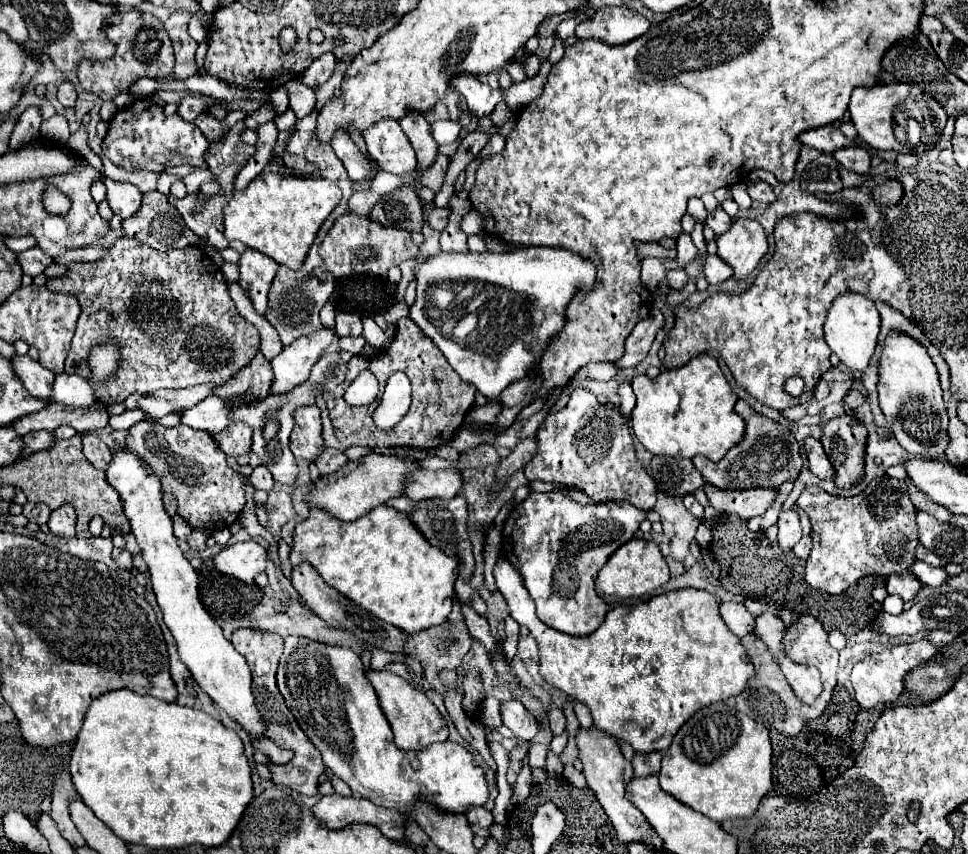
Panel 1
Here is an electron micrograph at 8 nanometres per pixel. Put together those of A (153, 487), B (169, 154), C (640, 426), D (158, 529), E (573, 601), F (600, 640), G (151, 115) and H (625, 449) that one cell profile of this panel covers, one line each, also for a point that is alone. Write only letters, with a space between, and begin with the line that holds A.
A D
B G
C
E
F
H

